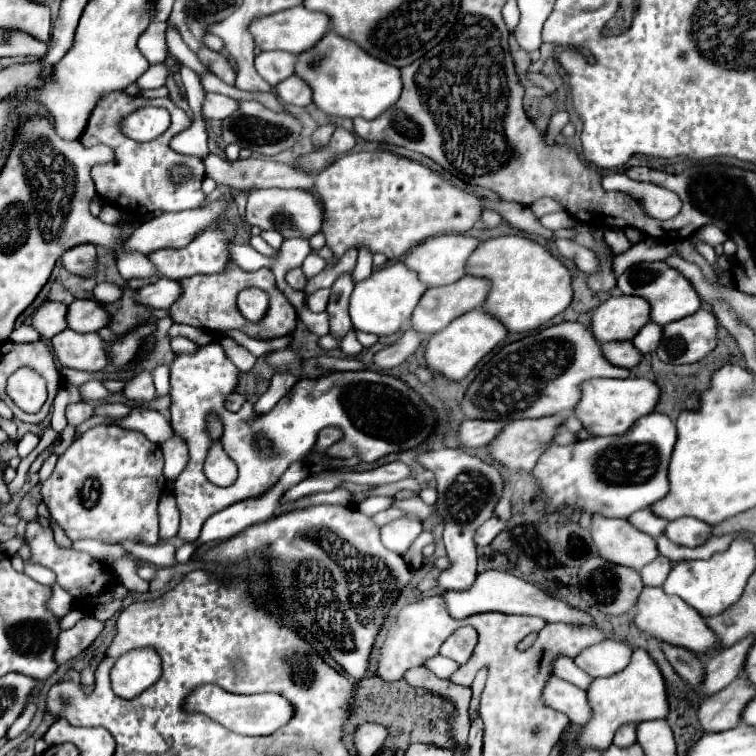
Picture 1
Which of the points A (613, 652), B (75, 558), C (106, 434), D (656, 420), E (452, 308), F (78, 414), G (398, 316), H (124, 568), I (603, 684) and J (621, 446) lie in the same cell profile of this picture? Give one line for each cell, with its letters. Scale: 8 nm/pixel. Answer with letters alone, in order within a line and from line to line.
A
B
C
D J
E
F
G
H
I

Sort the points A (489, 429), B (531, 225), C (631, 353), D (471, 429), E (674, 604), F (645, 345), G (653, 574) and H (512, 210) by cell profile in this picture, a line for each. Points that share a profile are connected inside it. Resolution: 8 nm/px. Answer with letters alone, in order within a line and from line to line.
A D
B H
C
E
F
G

